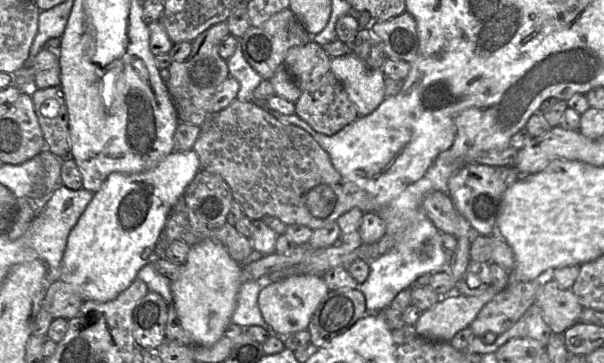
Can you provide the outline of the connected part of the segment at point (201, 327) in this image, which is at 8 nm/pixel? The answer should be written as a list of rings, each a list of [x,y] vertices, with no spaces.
[[[205,240],[191,246],[186,262],[181,266],[178,274],[170,279],[170,290],[171,305],[182,327],[190,334],[192,345],[211,346],[222,337],[236,309],[241,283],[241,265],[229,255],[221,244],[214,240]]]

